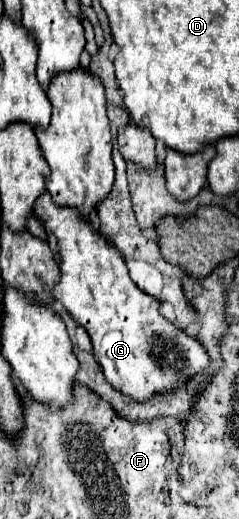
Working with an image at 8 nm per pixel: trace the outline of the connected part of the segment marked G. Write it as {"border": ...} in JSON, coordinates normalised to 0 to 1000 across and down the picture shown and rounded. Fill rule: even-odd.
{"border":[[[205,370],[146,389],[138,405],[188,428],[197,447],[238,459],[247,474],[238,505],[255,513],[255,539],[222,566],[381,647],[389,682],[481,751],[565,775],[615,775],[649,763],[732,755],[808,724],[874,713],[883,690],[841,659],[674,609],[674,582],[548,543],[515,493],[481,478],[456,478],[423,451],[389,451],[372,428],[339,424],[322,405],[238,401]]]}

